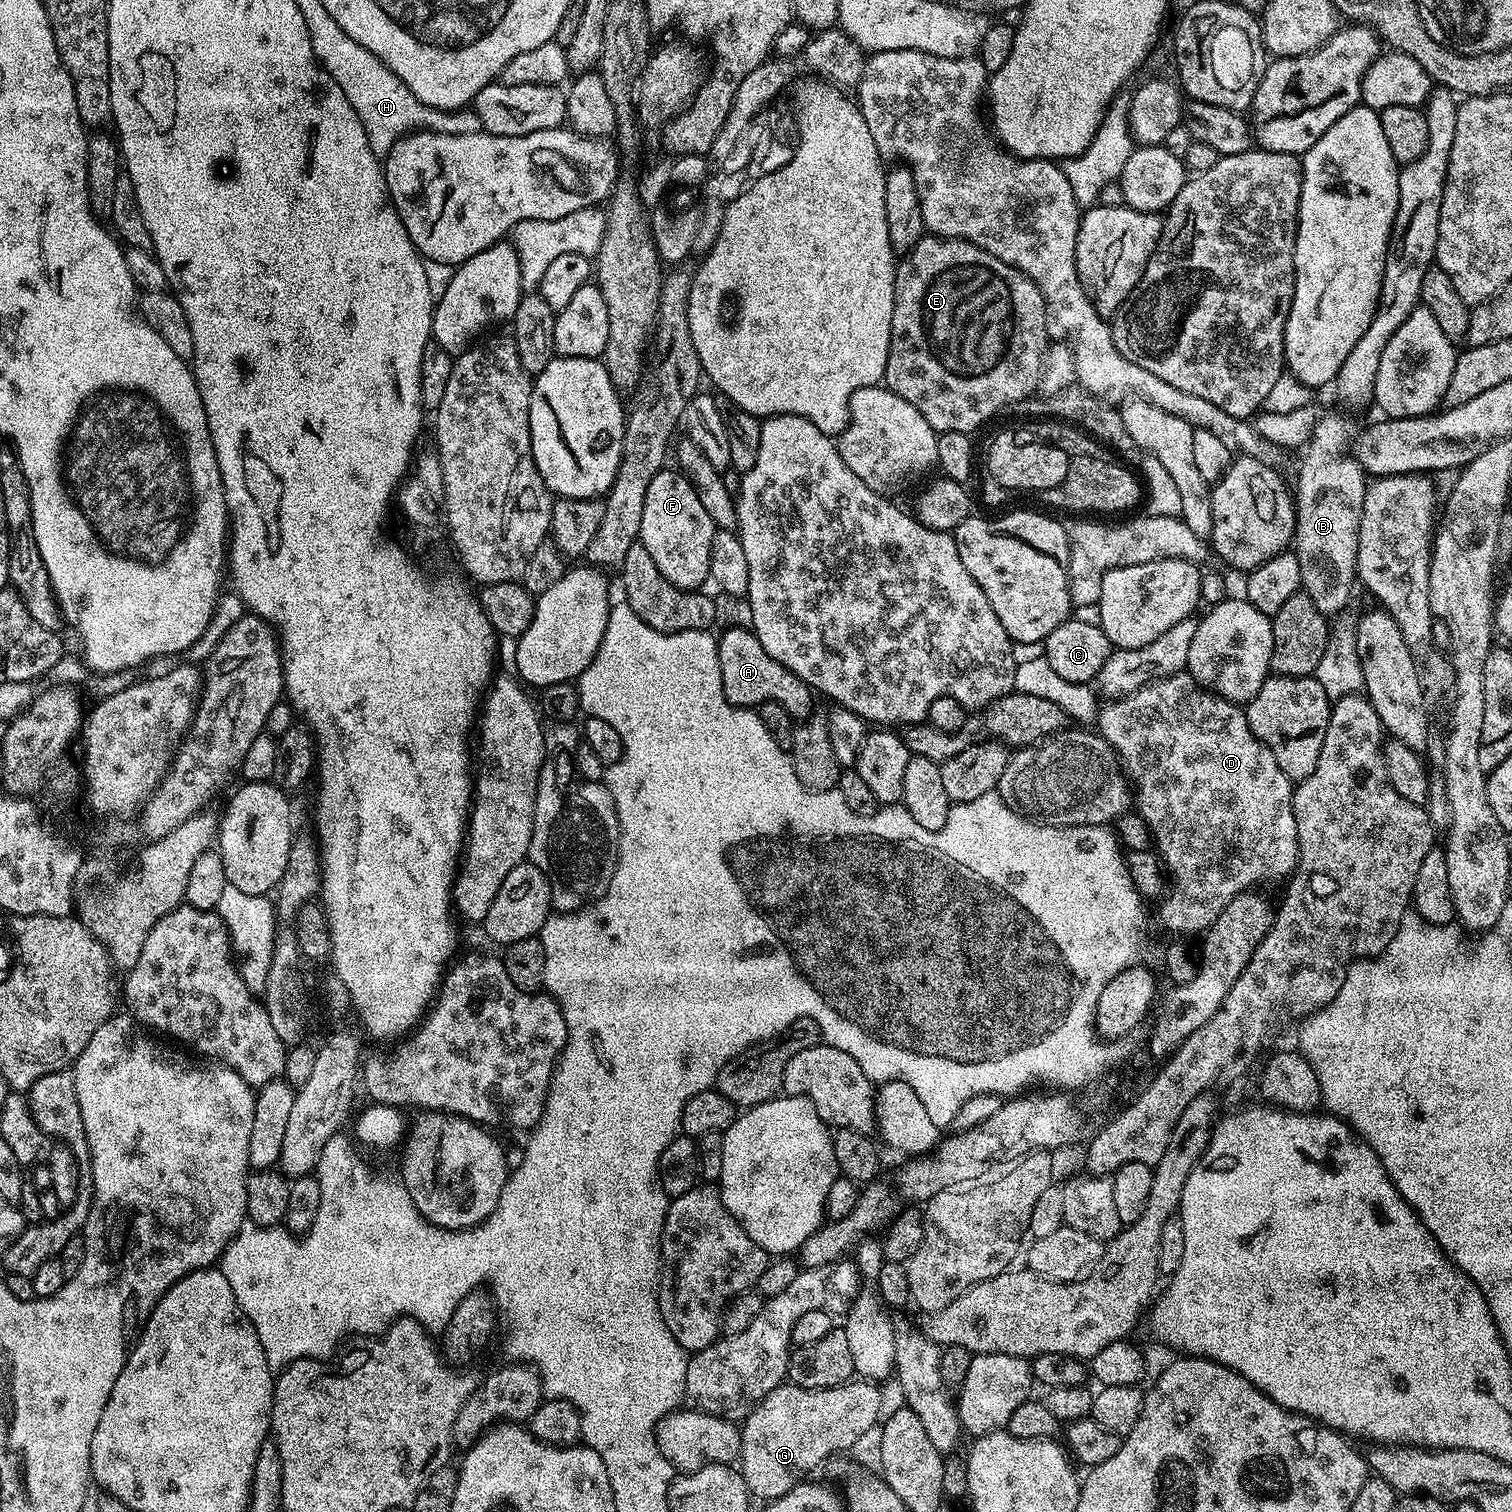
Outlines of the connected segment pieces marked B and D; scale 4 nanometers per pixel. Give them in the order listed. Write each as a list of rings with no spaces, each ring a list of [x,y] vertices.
[[[1321,415],[1310,430],[1300,473],[1294,484],[1296,534],[1294,551],[1298,558],[1300,587],[1323,616],[1332,618],[1348,604],[1352,583],[1357,583],[1358,534],[1364,509],[1366,473],[1360,463],[1345,454],[1350,444],[1348,428],[1336,416]]]
[[[1183,671],[1177,676],[1167,676],[1161,680],[1155,680],[1153,684],[1145,684],[1143,688],[1130,693],[1129,696],[1122,696],[1119,700],[1105,703],[1099,709],[1098,732],[1106,742],[1110,742],[1110,746],[1120,757],[1123,767],[1134,781],[1135,807],[1150,826],[1154,848],[1159,859],[1170,876],[1170,871],[1172,871],[1172,876],[1176,879],[1176,888],[1184,895],[1178,897],[1173,904],[1164,904],[1160,908],[1160,916],[1170,931],[1203,933],[1238,893],[1249,891],[1258,880],[1266,880],[1270,876],[1288,878],[1296,871],[1296,862],[1300,859],[1300,847],[1298,846],[1298,830],[1292,813],[1294,784],[1286,774],[1282,774],[1282,766],[1278,766],[1274,754],[1270,754],[1270,750],[1252,733],[1248,725],[1247,711],[1241,705],[1231,700],[1223,700],[1221,696],[1199,687],[1196,679],[1189,676],[1187,671]]]

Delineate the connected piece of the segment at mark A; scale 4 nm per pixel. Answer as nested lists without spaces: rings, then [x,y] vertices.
[[[724,628],[721,633],[718,636],[716,649],[722,670],[722,690],[725,700],[735,704],[737,708],[750,709],[755,709],[768,700],[778,702],[778,706],[782,706],[786,710],[786,714],[790,714],[793,721],[796,722],[803,722],[813,715],[813,688],[806,682],[802,682],[802,678],[798,678],[798,674],[794,674],[789,668],[782,666],[782,662],[774,662],[774,658],[770,658],[770,654],[766,654],[766,650],[762,650],[762,642],[758,642],[755,632],[746,628]]]

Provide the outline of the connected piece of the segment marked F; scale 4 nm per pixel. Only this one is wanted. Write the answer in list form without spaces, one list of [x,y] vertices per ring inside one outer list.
[[[661,470],[650,478],[650,487],[646,490],[646,503],[642,510],[642,526],[639,543],[646,546],[654,566],[662,570],[662,578],[679,588],[696,590],[703,580],[710,576],[710,550],[718,531],[716,524],[706,514],[694,486],[679,470]]]

